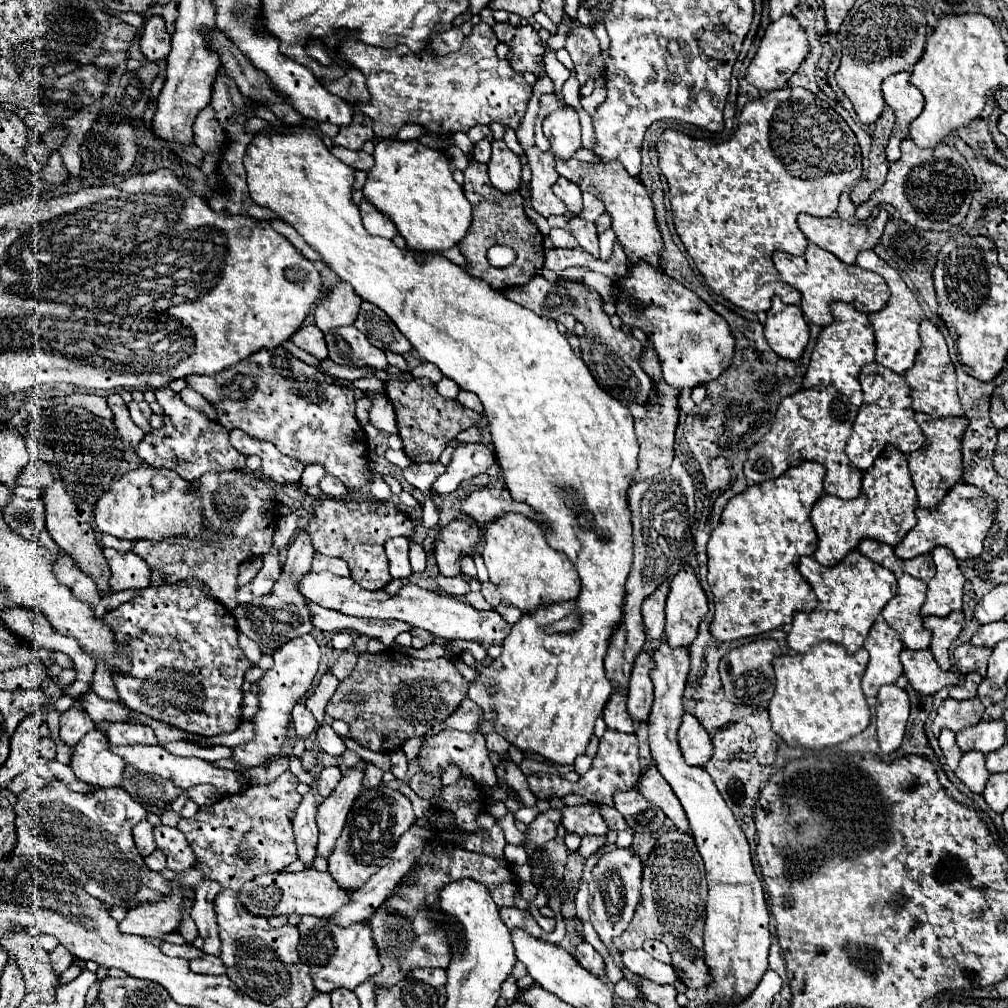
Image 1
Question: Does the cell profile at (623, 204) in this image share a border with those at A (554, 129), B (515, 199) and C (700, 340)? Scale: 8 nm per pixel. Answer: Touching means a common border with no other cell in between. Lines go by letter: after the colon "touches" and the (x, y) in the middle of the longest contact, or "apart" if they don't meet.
A: touches (563, 159)
B: apart
C: touches (646, 261)

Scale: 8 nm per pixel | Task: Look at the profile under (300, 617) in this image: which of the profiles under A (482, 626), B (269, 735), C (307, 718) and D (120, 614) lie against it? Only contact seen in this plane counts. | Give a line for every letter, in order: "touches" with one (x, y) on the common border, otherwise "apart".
A: touches (298, 585)
B: touches (291, 639)
C: apart
D: touches (235, 621)

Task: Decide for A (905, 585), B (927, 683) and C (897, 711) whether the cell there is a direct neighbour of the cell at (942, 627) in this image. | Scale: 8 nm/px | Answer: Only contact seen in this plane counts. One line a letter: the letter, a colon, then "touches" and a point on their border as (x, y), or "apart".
A: touches (927, 629)
B: touches (937, 663)
C: apart

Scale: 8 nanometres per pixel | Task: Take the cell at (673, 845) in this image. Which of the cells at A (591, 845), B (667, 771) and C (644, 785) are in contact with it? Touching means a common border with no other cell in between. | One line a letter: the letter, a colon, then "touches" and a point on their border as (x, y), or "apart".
A: apart
B: touches (705, 907)
C: touches (682, 831)

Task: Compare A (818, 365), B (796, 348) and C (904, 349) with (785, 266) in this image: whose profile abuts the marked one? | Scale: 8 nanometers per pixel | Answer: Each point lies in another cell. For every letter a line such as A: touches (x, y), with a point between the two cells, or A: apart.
A: touches (846, 303)
B: touches (804, 315)
C: touches (882, 279)

